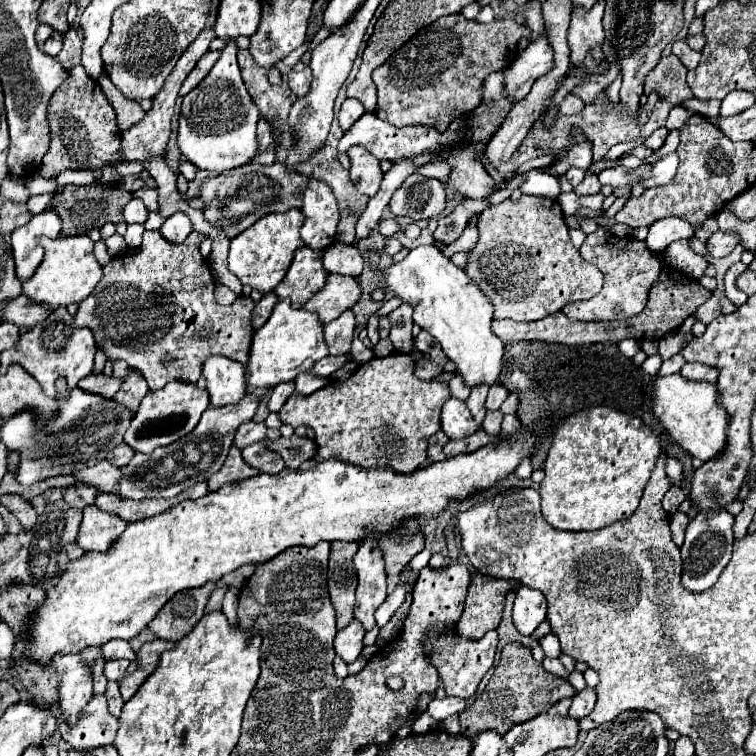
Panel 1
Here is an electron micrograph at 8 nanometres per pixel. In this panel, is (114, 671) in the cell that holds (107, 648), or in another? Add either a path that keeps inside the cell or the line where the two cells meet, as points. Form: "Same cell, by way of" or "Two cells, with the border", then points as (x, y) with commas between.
Two cells, with the border (107, 662), (111, 661), (112, 659), (121, 658), (128, 659), (128, 661), (131, 661)

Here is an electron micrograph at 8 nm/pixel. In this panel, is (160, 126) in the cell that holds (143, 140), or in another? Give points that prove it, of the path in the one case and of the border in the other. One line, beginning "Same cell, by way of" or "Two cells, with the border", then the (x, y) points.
Same cell, by way of (152, 133)

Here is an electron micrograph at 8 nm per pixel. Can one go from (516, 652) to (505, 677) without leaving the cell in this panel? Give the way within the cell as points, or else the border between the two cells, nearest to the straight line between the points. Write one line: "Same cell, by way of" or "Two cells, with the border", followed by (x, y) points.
Same cell, by way of (512, 665)

